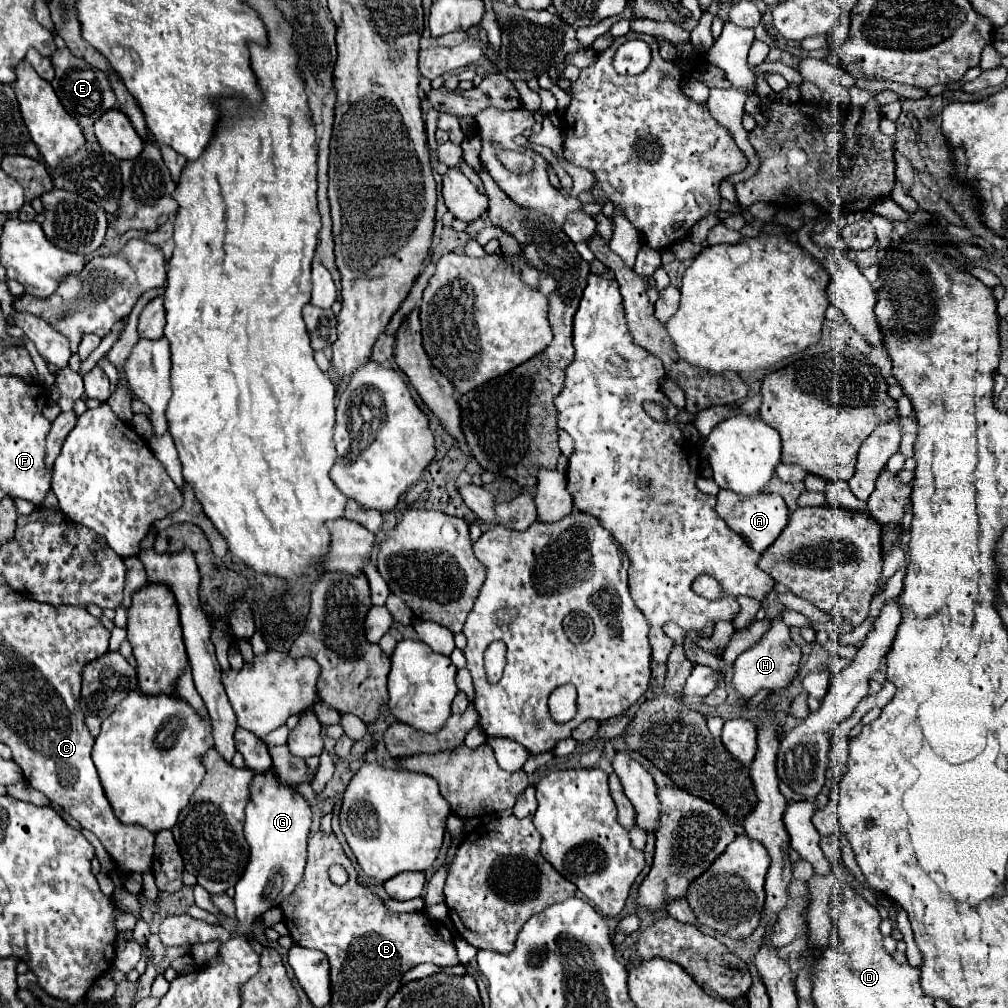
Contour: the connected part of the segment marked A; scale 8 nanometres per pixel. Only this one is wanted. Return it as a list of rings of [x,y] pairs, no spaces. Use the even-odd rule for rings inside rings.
[[[721,489],[717,495],[717,513],[755,551],[765,551],[777,539],[777,535],[783,531],[789,519],[789,511],[783,497],[777,493],[765,493],[765,491],[761,495],[753,495],[753,499],[741,499],[741,495],[733,495],[733,491]]]

